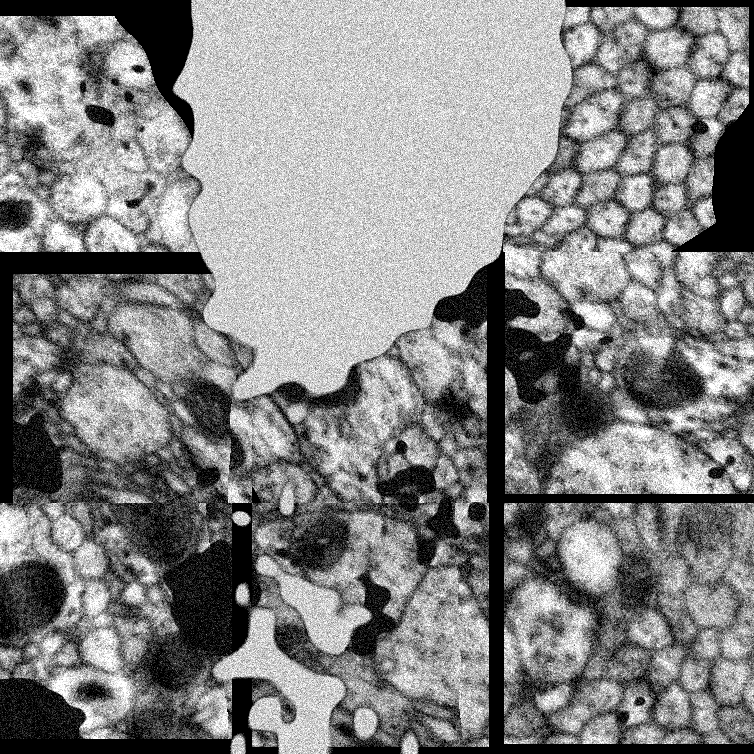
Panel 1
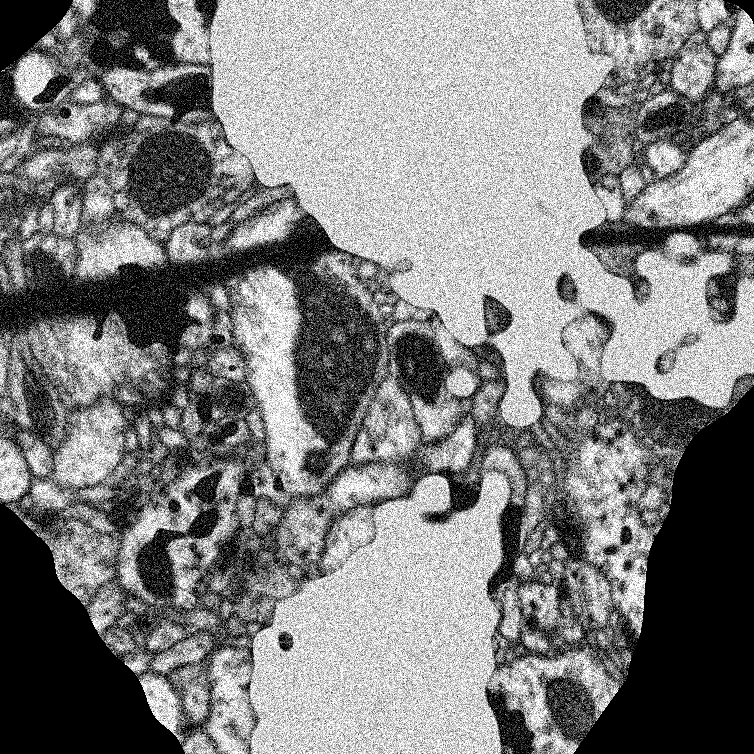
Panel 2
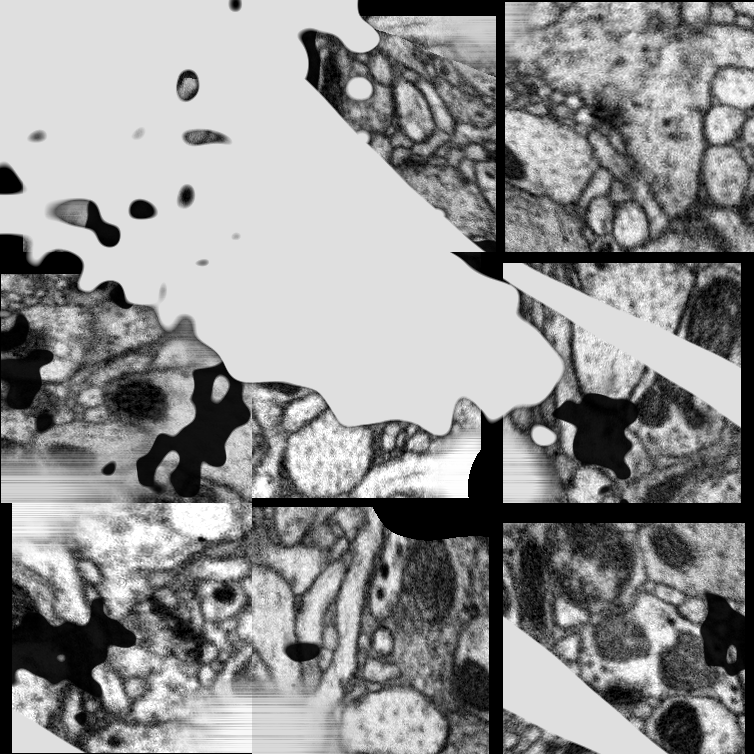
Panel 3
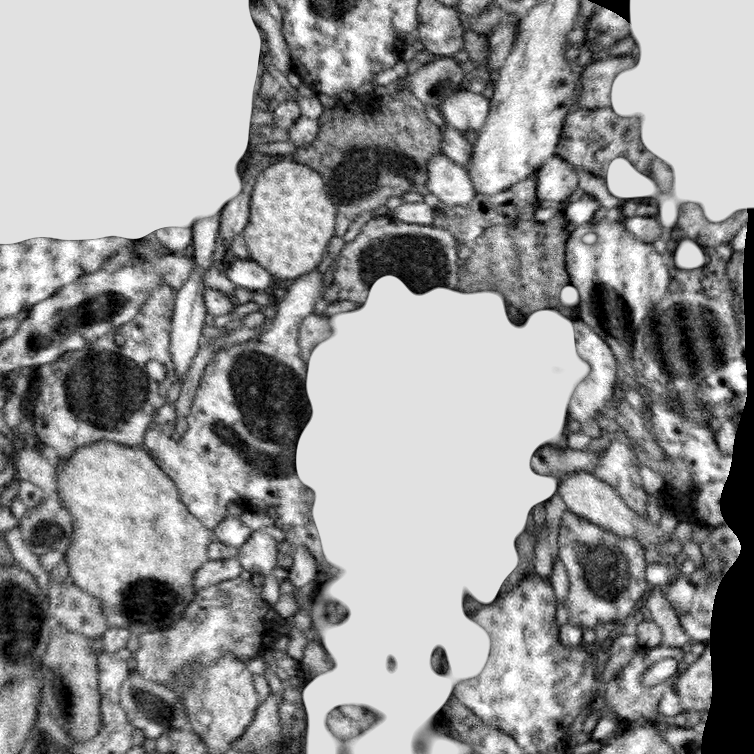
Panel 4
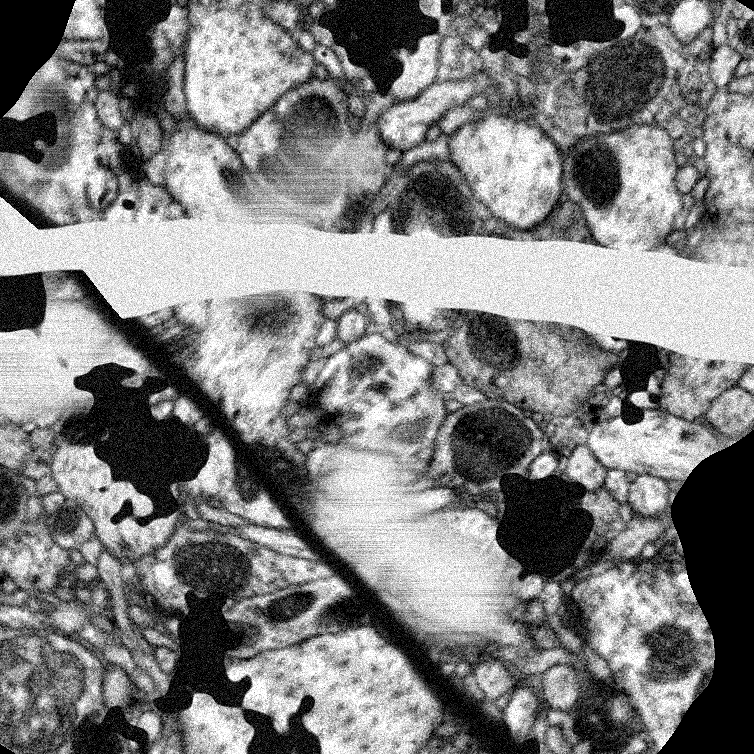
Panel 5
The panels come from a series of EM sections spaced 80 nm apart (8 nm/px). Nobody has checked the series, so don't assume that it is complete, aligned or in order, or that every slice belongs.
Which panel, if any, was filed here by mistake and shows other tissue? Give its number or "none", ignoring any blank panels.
1

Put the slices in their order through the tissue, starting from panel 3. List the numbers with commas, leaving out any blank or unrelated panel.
3, 5, 4, 2

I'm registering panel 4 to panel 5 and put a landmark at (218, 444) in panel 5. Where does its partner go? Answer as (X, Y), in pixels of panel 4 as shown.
(233, 483)

